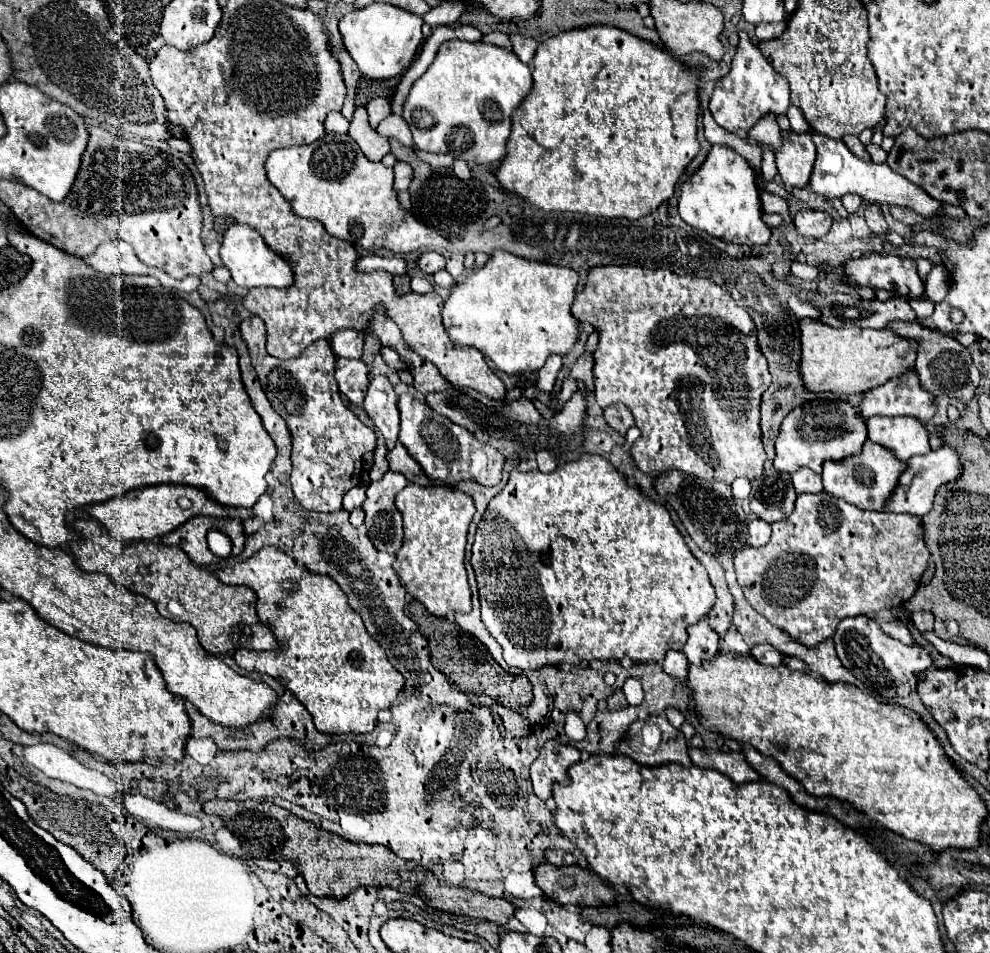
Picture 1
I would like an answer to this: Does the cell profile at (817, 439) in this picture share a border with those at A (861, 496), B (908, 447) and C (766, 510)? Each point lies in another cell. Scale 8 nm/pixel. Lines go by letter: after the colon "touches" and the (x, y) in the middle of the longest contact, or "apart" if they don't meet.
A: touches (843, 458)
B: touches (866, 428)
C: touches (784, 472)

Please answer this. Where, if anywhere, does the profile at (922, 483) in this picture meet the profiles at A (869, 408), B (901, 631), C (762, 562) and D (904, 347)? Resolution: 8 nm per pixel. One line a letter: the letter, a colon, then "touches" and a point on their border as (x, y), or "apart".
A: apart
B: apart
C: touches (903, 512)
D: apart

